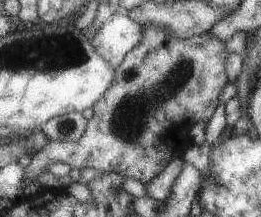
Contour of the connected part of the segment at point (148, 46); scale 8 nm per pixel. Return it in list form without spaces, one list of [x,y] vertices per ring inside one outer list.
[[[157,23],[141,26],[144,29],[143,42],[125,56],[124,62],[116,70],[115,85],[92,108],[94,116],[88,122],[85,135],[77,143],[49,142],[43,150],[32,156],[32,161],[26,167],[28,178],[48,171],[53,162],[62,162],[73,169],[93,168],[101,172],[118,173],[146,185],[163,172],[169,160],[182,158],[194,146],[190,138],[191,128],[199,122],[207,123],[210,120],[219,103],[219,96],[228,84],[227,42],[211,32],[183,39],[168,33]]]

